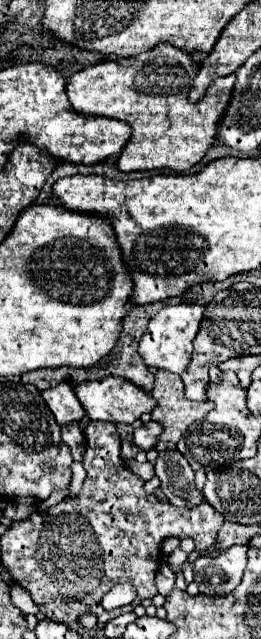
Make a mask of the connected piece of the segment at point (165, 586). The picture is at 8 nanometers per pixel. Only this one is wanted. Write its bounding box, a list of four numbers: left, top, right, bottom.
[156,566,174,596]

